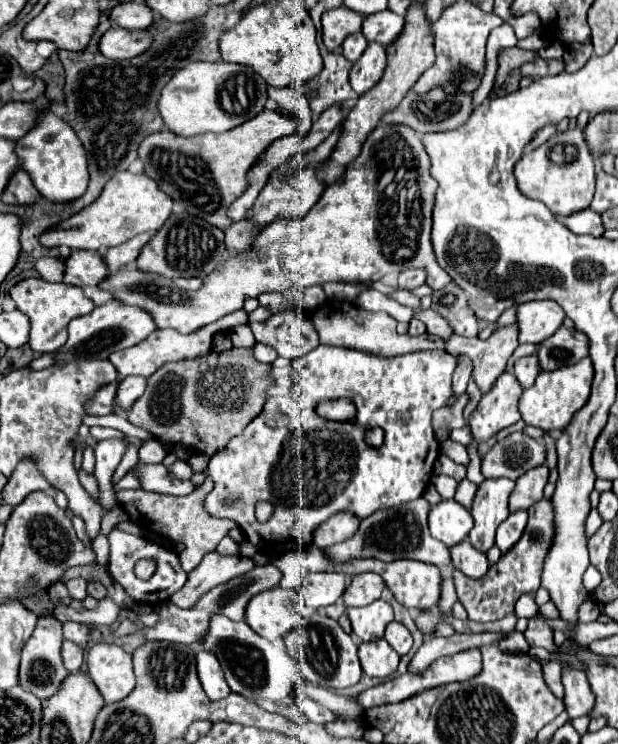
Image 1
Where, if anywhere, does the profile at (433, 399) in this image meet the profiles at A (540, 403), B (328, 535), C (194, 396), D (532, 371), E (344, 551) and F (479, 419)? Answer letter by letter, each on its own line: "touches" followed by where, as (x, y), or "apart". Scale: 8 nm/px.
A: apart
B: touches (333, 516)
C: touches (243, 429)
D: apart
E: touches (392, 507)
F: apart

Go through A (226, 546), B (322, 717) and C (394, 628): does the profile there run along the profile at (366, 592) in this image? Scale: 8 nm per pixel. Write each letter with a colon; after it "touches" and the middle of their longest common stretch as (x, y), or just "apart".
A: apart
B: apart
C: apart

